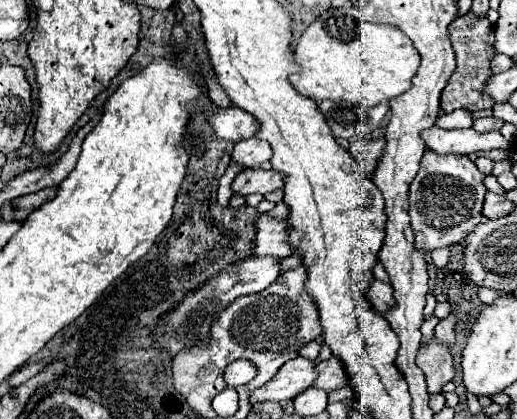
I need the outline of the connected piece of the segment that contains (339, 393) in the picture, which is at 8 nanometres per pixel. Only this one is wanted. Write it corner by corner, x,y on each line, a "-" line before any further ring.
349,385
341,387
341,389
335,389
335,391
329,391
329,403
335,403
335,401
349,401
353,397
353,391

